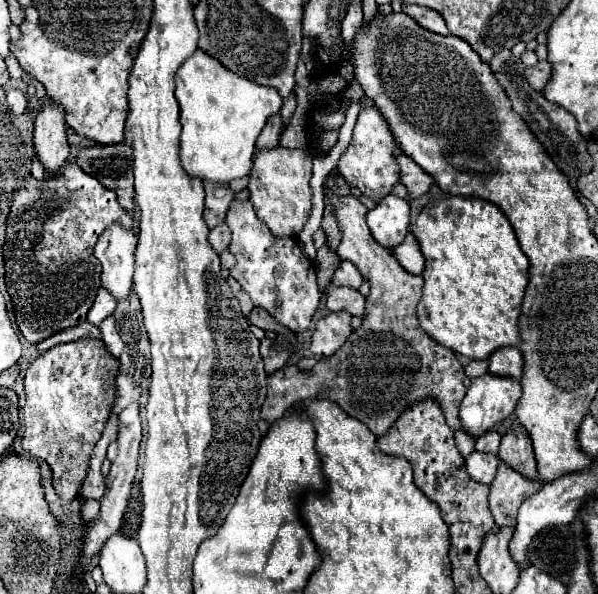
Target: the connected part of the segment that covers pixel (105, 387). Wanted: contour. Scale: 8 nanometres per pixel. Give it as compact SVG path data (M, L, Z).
M82 338L68 344L58 344L50 348L48 352L40 354L24 376L24 388L26 388L26 406L24 406L24 434L22 434L22 448L42 458L50 464L54 474L54 490L60 496L62 502L72 502L79 496L88 462L92 456L92 450L96 442L100 440L100 434L104 430L104 424L108 420L108 414L114 404L116 384L114 378L118 374L118 360L106 350L102 340L94 338Z

